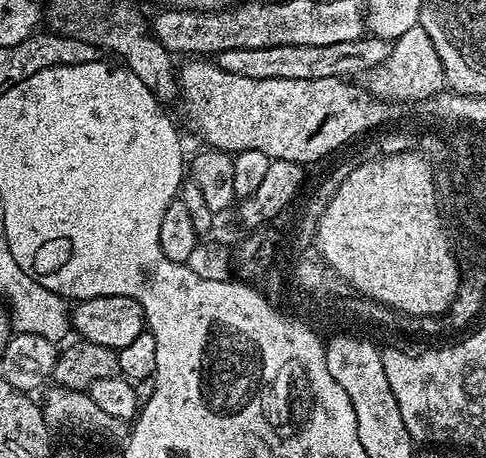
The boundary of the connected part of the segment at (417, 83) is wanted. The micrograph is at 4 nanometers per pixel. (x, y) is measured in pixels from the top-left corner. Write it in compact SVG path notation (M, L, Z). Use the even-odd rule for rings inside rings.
M418 24L400 35L383 59L373 64L367 73L365 90L383 102L401 103L400 101L412 100L412 103L419 103L446 87L446 74L440 64L439 54L428 33Z

